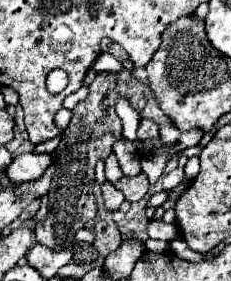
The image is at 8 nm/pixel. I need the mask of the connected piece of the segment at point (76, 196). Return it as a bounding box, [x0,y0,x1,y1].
[36,69,146,263]

